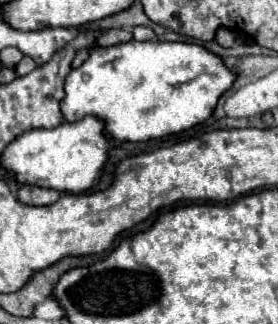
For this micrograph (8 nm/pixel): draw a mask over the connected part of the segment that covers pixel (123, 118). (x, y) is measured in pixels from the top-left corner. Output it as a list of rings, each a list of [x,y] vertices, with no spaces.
[[[130,40],[110,48],[94,48],[88,60],[80,68],[74,68],[68,74],[64,86],[66,96],[60,106],[68,122],[76,122],[92,114],[106,122],[104,128],[106,136],[120,142],[144,142],[144,140],[178,134],[182,130],[206,122],[214,114],[220,96],[228,92],[232,84],[234,84],[234,72],[230,72],[230,68],[224,64],[224,60],[218,54],[210,52],[200,44]]]

